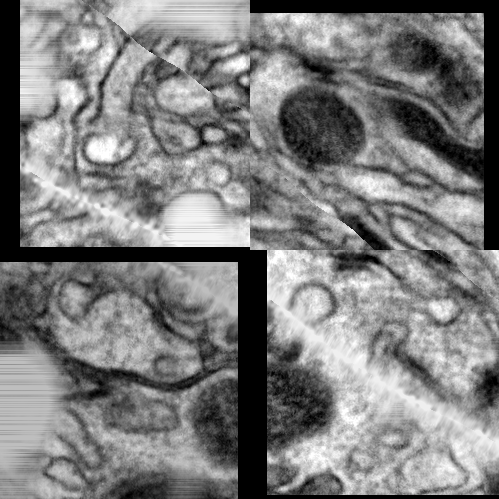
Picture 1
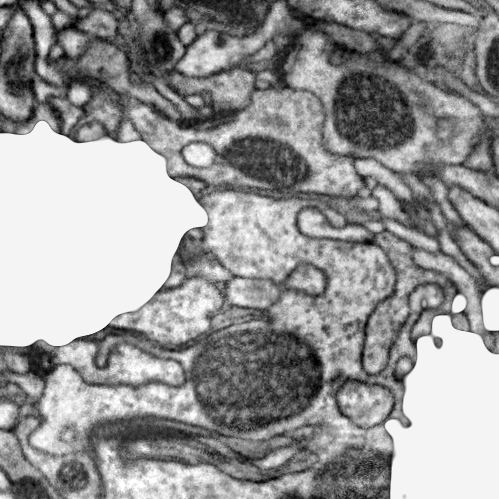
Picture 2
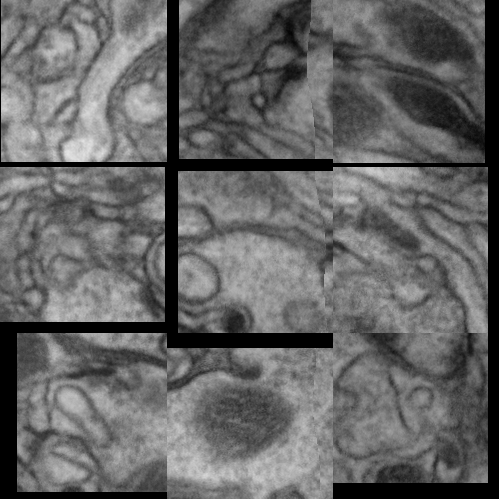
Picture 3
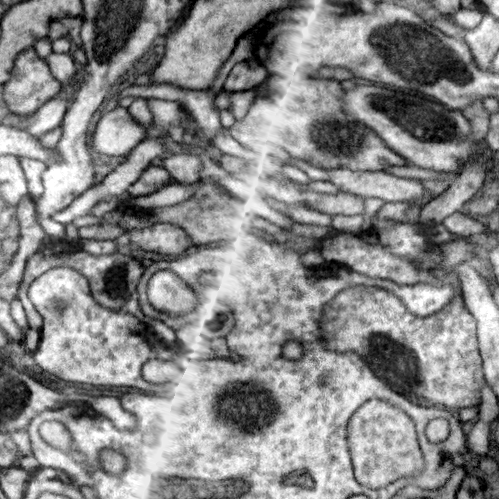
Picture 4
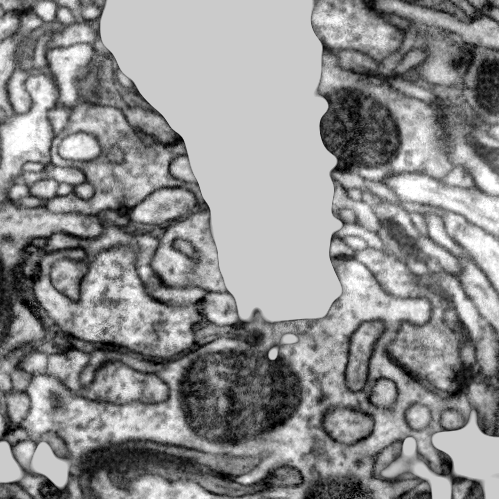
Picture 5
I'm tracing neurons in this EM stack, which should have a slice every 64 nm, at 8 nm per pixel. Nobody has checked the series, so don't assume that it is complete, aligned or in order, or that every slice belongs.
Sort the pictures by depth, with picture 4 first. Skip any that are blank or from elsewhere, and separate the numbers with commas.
4, 3, 1, 5, 2

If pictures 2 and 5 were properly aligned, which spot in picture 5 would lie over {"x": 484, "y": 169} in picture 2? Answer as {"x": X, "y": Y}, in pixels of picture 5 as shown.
{"x": 469, "y": 187}

